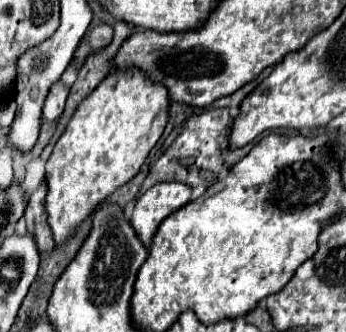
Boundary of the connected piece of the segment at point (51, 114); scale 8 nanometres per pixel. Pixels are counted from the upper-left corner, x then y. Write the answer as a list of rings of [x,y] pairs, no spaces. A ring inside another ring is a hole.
[[[61,81],[55,83],[55,87],[51,87],[51,91],[45,99],[45,105],[43,105],[43,119],[57,121],[57,117],[63,113],[67,93],[69,93],[69,89]]]

